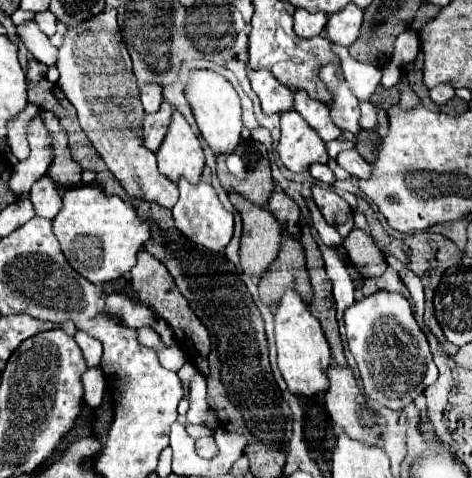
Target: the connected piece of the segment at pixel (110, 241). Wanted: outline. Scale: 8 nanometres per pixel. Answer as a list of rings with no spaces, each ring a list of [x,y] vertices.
[[[93,186],[73,188],[63,194],[63,210],[53,218],[53,232],[61,244],[65,258],[69,260],[69,264],[81,276],[85,276],[89,282],[95,282],[95,284],[109,282],[109,280],[115,280],[115,278],[127,274],[135,266],[137,250],[143,246],[145,240],[149,240],[149,226],[139,220],[133,206],[125,204],[117,196],[109,198],[99,188],[93,188]]]

